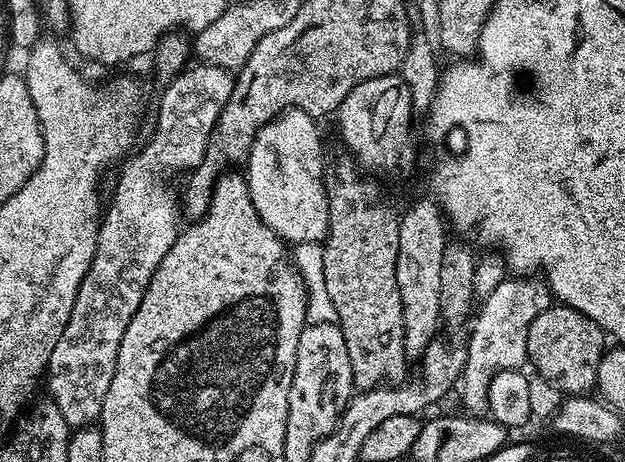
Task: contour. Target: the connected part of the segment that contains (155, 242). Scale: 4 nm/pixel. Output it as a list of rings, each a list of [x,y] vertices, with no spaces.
[[[196,63],[185,67],[159,94],[157,126],[149,141],[139,146],[140,153],[133,152],[119,166],[120,182],[112,193],[112,202],[109,205],[107,202],[106,212],[100,222],[90,271],[86,271],[78,287],[74,311],[70,311],[70,319],[66,323],[66,331],[62,331],[62,339],[58,339],[58,343],[54,343],[54,351],[50,351],[46,370],[47,396],[62,411],[70,427],[91,426],[100,416],[106,391],[110,391],[110,379],[114,379],[122,335],[126,335],[126,327],[130,327],[130,319],[134,319],[134,311],[138,311],[142,295],[158,263],[166,259],[166,251],[170,251],[178,236],[176,224],[182,221],[182,205],[178,200],[178,189],[168,184],[172,177],[197,169],[203,161],[208,150],[208,141],[212,138],[212,128],[220,118],[222,107],[226,107],[230,99],[233,84],[233,74],[217,65]]]

